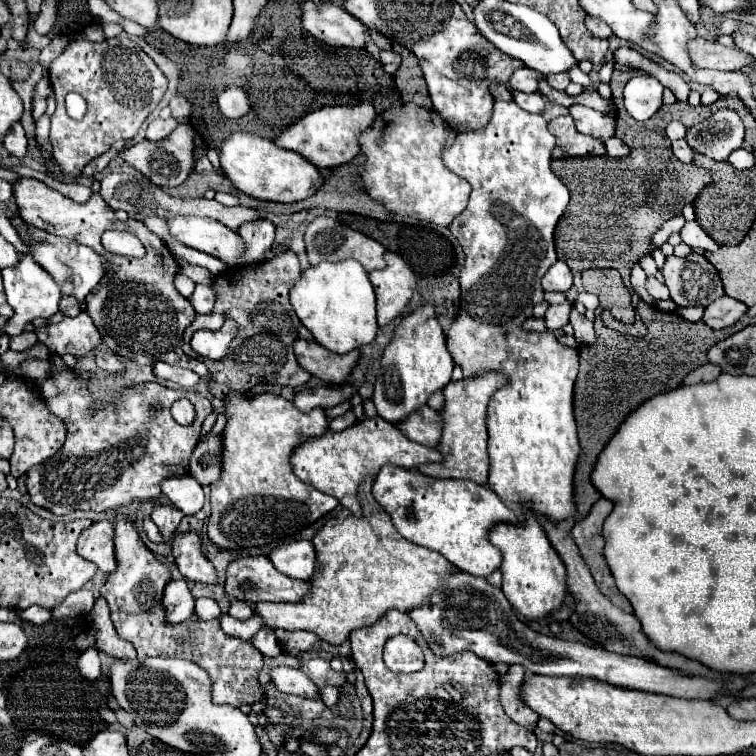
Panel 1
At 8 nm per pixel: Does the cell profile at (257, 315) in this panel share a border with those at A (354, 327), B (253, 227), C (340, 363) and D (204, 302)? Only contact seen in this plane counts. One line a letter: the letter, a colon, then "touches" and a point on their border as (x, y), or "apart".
A: touches (289, 299)
B: touches (251, 264)
C: touches (296, 360)
D: touches (213, 303)

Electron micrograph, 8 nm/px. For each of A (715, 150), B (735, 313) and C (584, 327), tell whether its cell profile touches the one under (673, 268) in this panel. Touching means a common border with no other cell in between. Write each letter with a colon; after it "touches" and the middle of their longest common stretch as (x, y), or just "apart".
A: apart
B: touches (714, 300)
C: apart

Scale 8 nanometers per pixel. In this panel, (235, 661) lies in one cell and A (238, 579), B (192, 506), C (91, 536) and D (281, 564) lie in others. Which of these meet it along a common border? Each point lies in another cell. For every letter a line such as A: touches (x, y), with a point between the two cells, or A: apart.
A: apart
B: apart
C: touches (113, 547)
D: apart

